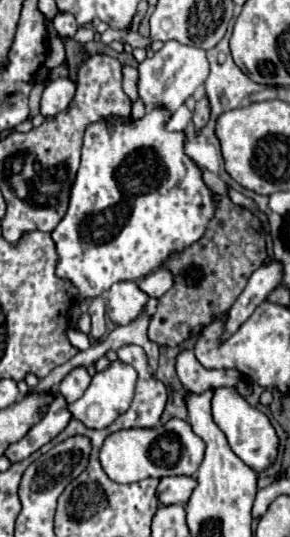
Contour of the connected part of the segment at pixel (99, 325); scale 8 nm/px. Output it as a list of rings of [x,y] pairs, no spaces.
[[[95,297],[87,305],[87,313],[91,315],[91,337],[97,341],[105,333],[105,299]]]

